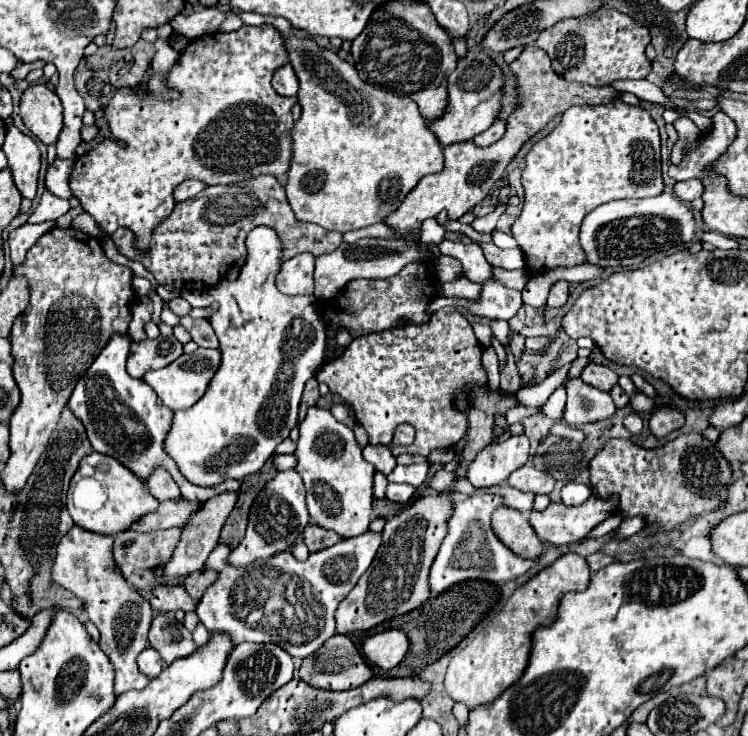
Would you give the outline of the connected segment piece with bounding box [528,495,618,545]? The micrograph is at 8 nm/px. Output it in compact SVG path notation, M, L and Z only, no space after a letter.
M592 495L584 505L578 505L578 507L568 507L562 501L550 503L544 511L530 511L528 519L536 535L540 537L540 541L552 543L552 545L568 545L586 537L592 527L596 527L598 523L602 523L606 517L610 517L616 511L616 505L618 505L618 497L614 495L610 499L598 499L598 495Z

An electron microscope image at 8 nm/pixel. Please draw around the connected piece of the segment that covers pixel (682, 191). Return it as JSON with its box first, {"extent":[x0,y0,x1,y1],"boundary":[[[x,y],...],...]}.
{"extent":[674,179,704,203],"boundary":[[[688,179],[688,181],[678,181],[674,185],[674,195],[686,203],[690,203],[692,199],[700,197],[704,193],[704,185],[698,179]]]}

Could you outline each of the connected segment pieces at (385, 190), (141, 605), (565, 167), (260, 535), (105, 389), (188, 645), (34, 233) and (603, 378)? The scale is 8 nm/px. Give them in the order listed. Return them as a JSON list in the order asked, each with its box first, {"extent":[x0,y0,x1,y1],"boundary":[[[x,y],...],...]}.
[{"extent":[230,7,442,233],"boundary":[[[234,7],[230,11],[239,15],[247,25],[259,26],[261,21],[274,23],[282,31],[282,35],[288,37],[286,49],[290,55],[290,63],[300,79],[298,103],[302,105],[302,117],[292,129],[294,147],[286,183],[286,197],[296,219],[300,219],[302,223],[316,223],[340,233],[368,227],[372,223],[384,221],[390,213],[394,213],[424,175],[442,171],[442,145],[430,133],[426,119],[422,119],[412,99],[388,95],[386,91],[374,89],[372,85],[364,83],[358,77],[356,69],[340,59],[336,53],[320,49],[308,37],[296,37],[287,19],[244,12]]]},{"extent":[52,525,152,695],"boundary":[[[74,525],[56,547],[52,579],[82,601],[86,617],[100,629],[100,647],[108,655],[116,671],[116,695],[130,689],[144,689],[150,679],[138,671],[136,657],[148,645],[152,607],[148,599],[142,597],[134,587],[130,587],[122,573],[116,569],[112,559],[112,539],[94,535]]]},{"extent":[512,101,662,275],"boundary":[[[614,101],[610,105],[582,105],[570,107],[556,129],[540,139],[526,157],[526,169],[522,171],[524,185],[524,209],[512,225],[512,237],[518,241],[528,275],[558,267],[574,267],[586,263],[586,253],[580,247],[578,233],[582,219],[598,205],[612,199],[632,199],[632,197],[654,197],[662,193],[662,171],[660,171],[660,135],[658,125],[650,113],[642,107],[626,105],[624,101]]]},{"extent":[228,469,310,567],"boundary":[[[290,469],[276,473],[272,481],[266,483],[266,487],[258,493],[250,517],[248,517],[248,529],[242,543],[228,555],[228,563],[234,567],[248,565],[256,559],[268,559],[280,551],[290,549],[294,543],[302,539],[302,531],[308,525],[310,515],[306,509],[306,489],[300,479],[300,475]]]},{"extent":[68,333,240,503],"boundary":[[[114,333],[106,347],[100,351],[98,359],[94,359],[94,363],[88,367],[86,375],[82,375],[82,379],[76,383],[70,395],[68,409],[84,423],[92,449],[116,457],[136,475],[140,475],[140,479],[146,479],[146,475],[150,475],[150,467],[154,467],[154,463],[162,463],[162,467],[166,467],[174,475],[174,481],[178,483],[186,499],[198,499],[200,503],[206,503],[222,491],[238,491],[240,481],[236,479],[226,479],[214,487],[200,487],[190,483],[180,473],[178,465],[164,451],[164,439],[172,427],[174,411],[166,405],[158,405],[158,397],[154,391],[150,391],[150,385],[146,381],[132,379],[126,373],[130,343],[132,339],[128,333]]]},{"extent":[150,613,198,663],"boundary":[[[158,613],[152,623],[152,643],[150,643],[164,659],[164,663],[172,663],[174,659],[192,655],[198,647],[192,641],[192,633],[174,617],[166,617]]]},{"extent":[8,221,54,269],"boundary":[[[54,221],[46,223],[30,224],[26,223],[18,229],[12,229],[8,235],[8,245],[10,245],[10,259],[12,259],[12,269],[24,263],[26,251],[46,233],[54,227]]]},{"extent":[580,363,618,393],"boundary":[[[590,363],[588,367],[584,367],[580,377],[584,383],[588,383],[600,391],[606,391],[606,393],[618,383],[618,375],[612,369],[604,367],[604,365],[596,365],[596,363]]]}]

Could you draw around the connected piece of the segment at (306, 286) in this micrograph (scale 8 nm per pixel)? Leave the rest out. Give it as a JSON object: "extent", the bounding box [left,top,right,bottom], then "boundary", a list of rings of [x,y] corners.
{"extent":[276,253,314,295],"boundary":[[[300,253],[292,259],[288,259],[282,265],[282,271],[278,273],[276,285],[284,295],[314,295],[314,255],[312,253]]]}

